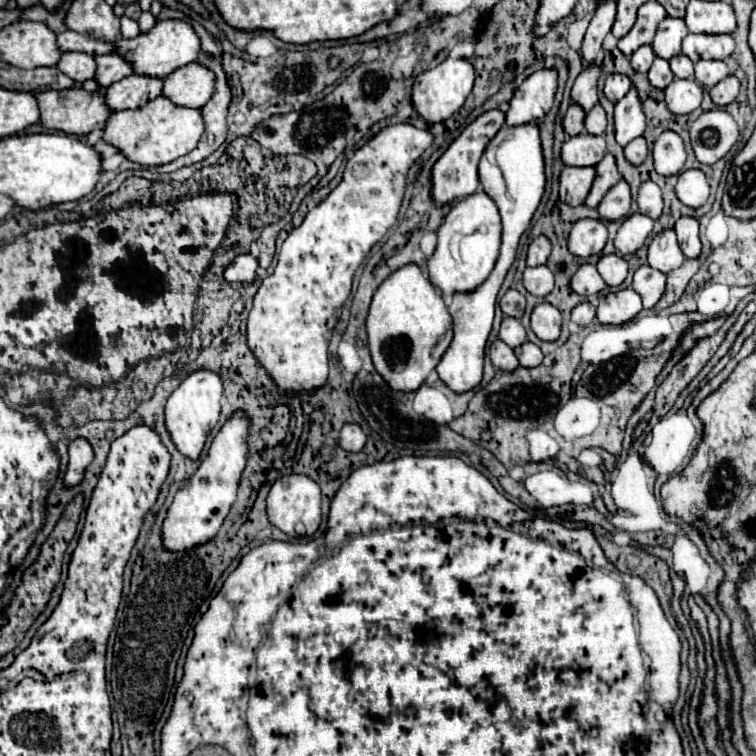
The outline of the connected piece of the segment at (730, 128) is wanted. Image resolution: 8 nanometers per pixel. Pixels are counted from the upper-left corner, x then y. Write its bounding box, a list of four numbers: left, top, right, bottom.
[691,108,739,164]

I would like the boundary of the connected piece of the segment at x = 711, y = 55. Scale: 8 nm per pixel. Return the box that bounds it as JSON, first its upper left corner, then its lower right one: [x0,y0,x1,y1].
[683,34,735,60]

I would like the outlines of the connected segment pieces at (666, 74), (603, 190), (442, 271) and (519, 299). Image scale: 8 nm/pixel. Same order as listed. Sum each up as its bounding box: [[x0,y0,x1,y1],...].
[[649,58,673,88],[587,152,621,208],[427,192,501,296],[499,288,525,318]]

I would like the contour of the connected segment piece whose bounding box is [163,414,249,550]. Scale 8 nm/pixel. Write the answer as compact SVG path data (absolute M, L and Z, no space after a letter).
M233 414L221 428L221 432L215 436L209 448L209 456L201 462L189 486L175 494L173 504L163 522L163 544L167 546L167 550L187 550L191 546L211 540L217 534L223 518L227 516L227 510L235 502L239 478L245 470L247 426L249 422L247 418L243 418L243 414Z

